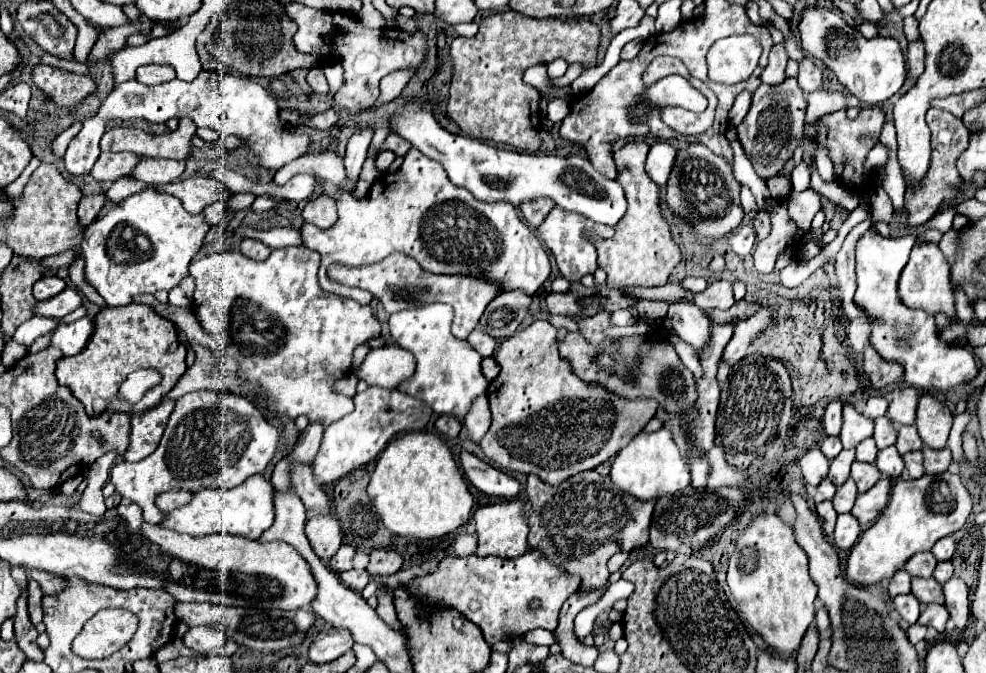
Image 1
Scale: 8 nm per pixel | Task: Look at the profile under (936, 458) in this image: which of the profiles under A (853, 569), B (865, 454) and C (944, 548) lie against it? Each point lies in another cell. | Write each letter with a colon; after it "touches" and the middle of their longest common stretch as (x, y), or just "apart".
A: touches (938, 473)
B: apart
C: apart

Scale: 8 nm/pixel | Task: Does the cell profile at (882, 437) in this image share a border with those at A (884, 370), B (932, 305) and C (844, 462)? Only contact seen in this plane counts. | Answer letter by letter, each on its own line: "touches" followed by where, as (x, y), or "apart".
A: apart
B: apart
C: apart

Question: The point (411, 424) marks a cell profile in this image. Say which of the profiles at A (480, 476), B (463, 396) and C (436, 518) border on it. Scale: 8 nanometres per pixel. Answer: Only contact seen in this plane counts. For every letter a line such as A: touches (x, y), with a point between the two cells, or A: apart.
A: apart
B: touches (417, 398)
C: touches (390, 442)

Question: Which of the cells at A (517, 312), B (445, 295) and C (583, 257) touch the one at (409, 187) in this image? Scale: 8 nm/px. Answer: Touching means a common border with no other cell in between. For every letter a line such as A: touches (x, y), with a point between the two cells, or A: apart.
A: touches (515, 289)
B: touches (409, 256)
C: touches (543, 245)

